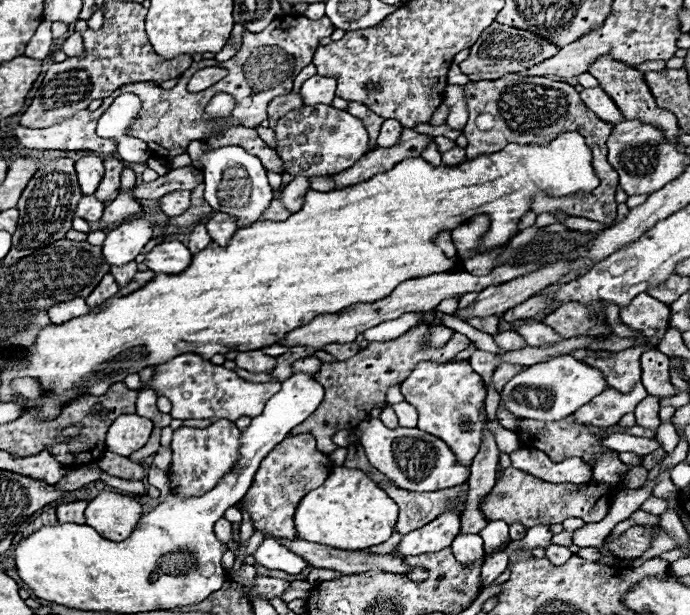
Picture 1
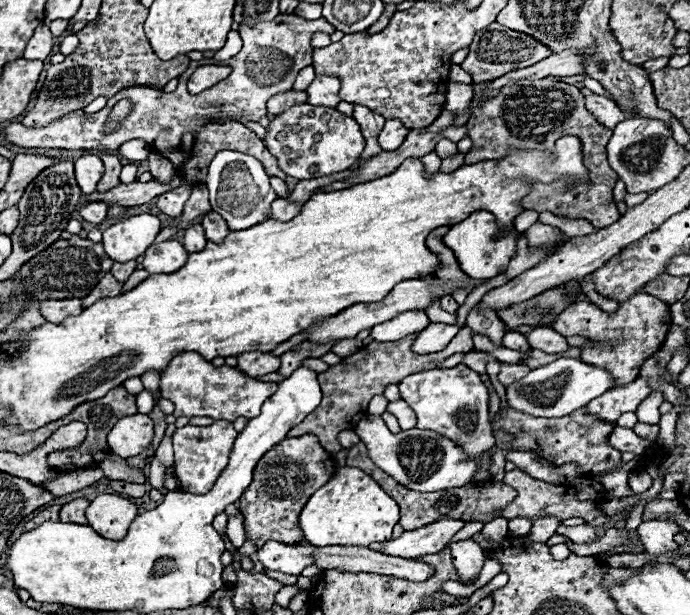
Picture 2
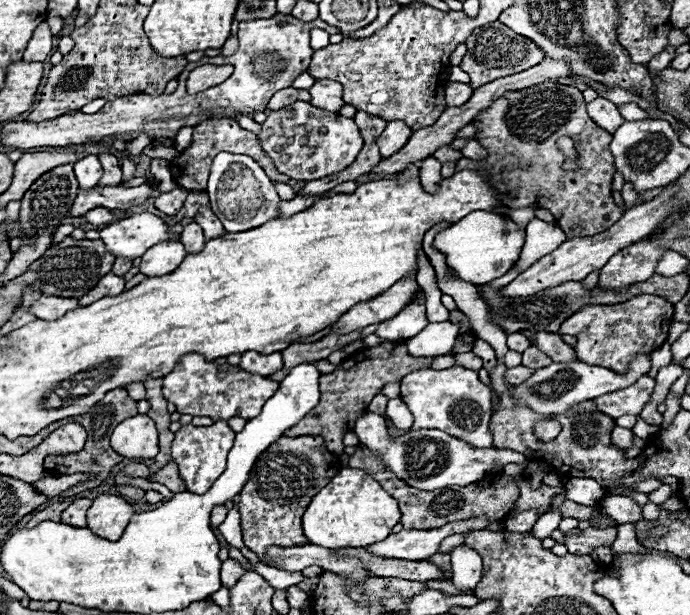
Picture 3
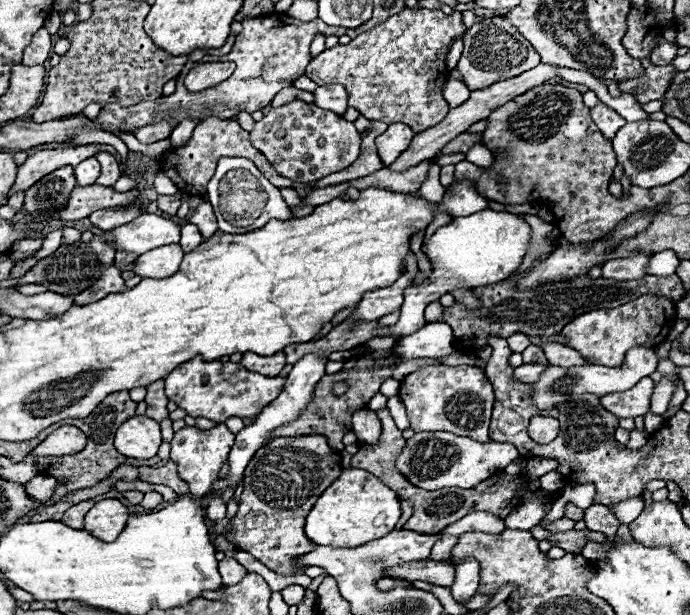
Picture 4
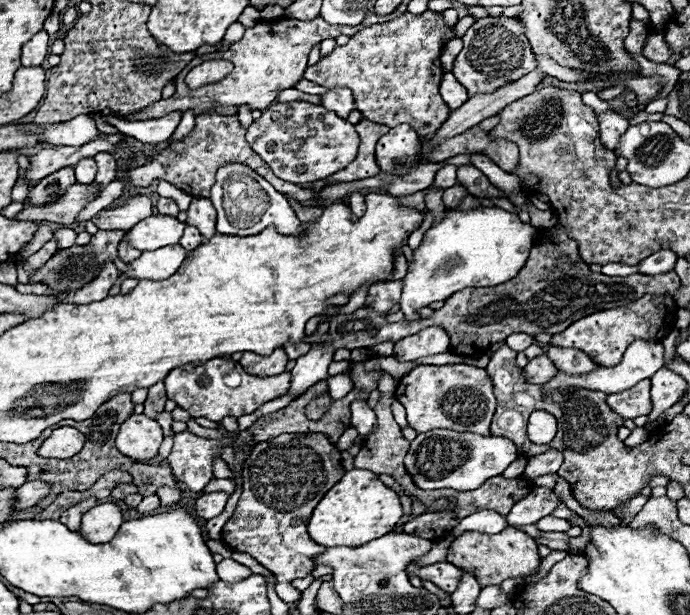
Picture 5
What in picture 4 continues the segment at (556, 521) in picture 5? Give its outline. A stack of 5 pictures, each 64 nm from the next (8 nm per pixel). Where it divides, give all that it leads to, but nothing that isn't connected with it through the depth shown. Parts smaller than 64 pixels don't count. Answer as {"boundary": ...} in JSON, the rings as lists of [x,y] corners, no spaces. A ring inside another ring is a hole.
{"boundary":[[[563,517],[559,520],[556,520],[552,523],[549,523],[546,529],[552,533],[554,532],[565,532],[574,528],[575,521],[570,520],[569,518]]]}

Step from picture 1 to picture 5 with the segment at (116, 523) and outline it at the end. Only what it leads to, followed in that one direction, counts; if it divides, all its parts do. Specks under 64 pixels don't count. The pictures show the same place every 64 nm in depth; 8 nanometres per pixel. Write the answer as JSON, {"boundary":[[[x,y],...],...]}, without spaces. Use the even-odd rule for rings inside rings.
{"boundary":[[[112,502],[98,504],[82,516],[82,526],[78,532],[86,540],[92,540],[92,544],[94,542],[108,542],[116,536],[122,522],[124,522],[124,518],[122,518],[122,512],[116,504],[112,504]]]}

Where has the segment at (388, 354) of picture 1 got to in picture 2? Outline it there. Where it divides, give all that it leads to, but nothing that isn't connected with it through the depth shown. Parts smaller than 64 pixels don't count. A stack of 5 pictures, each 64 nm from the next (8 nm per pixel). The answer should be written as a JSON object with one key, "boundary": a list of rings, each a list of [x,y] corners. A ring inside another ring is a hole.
{"boundary":[[[462,328],[454,340],[448,344],[446,350],[436,352],[436,354],[414,354],[410,350],[412,342],[414,342],[414,334],[406,336],[404,340],[396,340],[396,342],[388,342],[388,344],[376,344],[376,340],[372,344],[368,344],[368,348],[364,346],[362,350],[358,350],[356,354],[344,358],[340,364],[330,366],[330,370],[318,374],[324,398],[320,402],[320,406],[316,408],[316,412],[308,414],[306,420],[302,420],[296,428],[292,428],[288,432],[288,436],[302,436],[302,434],[314,434],[320,438],[320,444],[326,452],[336,454],[342,450],[340,442],[338,442],[338,434],[342,430],[354,430],[356,424],[366,416],[366,408],[368,402],[376,396],[376,394],[384,394],[384,388],[388,384],[400,382],[406,376],[410,376],[412,372],[418,372],[420,368],[436,368],[440,362],[444,362],[448,356],[452,354],[466,354],[474,348],[472,344],[472,330],[470,328]]]}

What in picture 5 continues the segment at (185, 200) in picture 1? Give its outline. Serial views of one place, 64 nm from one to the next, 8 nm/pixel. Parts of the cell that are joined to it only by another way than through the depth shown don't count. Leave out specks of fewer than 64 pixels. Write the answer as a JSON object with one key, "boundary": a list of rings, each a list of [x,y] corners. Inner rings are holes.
{"boundary":[[[160,198],[156,208],[158,208],[160,214],[168,214],[168,216],[178,216],[178,212],[180,212],[178,204],[174,200],[170,200],[170,198]]]}

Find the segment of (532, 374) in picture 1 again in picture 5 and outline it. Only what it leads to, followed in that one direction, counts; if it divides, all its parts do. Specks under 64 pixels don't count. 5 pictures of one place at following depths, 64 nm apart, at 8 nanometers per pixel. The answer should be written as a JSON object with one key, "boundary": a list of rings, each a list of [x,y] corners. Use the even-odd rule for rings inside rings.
{"boundary":[[[636,340],[634,344],[628,346],[628,350],[624,352],[624,358],[622,358],[622,362],[618,366],[612,366],[612,368],[602,366],[602,368],[598,368],[596,372],[592,372],[588,376],[568,376],[564,372],[558,372],[544,386],[548,390],[552,390],[552,388],[568,388],[570,386],[570,388],[588,388],[588,390],[600,390],[600,392],[606,392],[606,394],[616,394],[616,392],[632,388],[634,384],[638,384],[644,378],[650,378],[662,366],[664,366],[664,346],[660,342],[652,342],[652,340]]]}

